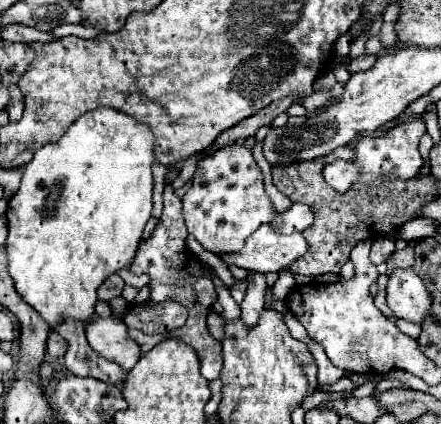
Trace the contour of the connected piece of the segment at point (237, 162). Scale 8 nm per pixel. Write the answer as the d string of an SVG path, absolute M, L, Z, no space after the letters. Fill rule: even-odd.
M227 145L213 155L199 161L197 171L193 175L193 185L183 197L183 217L187 223L189 233L209 251L213 253L233 253L239 251L245 243L245 239L263 223L269 223L273 219L275 211L273 205L263 189L263 175L251 155L251 151L243 145Z

